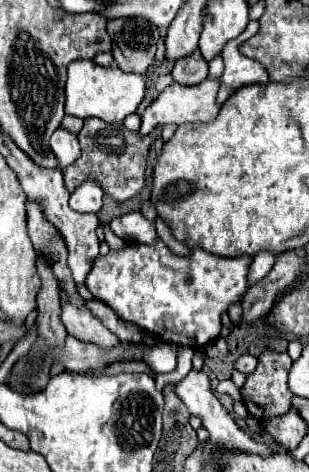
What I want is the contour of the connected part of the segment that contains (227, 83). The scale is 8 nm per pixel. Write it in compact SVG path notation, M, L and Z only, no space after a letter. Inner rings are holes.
M236 37L230 43L226 43L226 47L222 51L222 59L224 59L226 69L224 69L222 77L220 77L218 105L222 105L236 89L240 89L244 85L268 83L266 69L258 61L240 55L240 51L238 51L240 43L242 41L238 41L238 37Z

